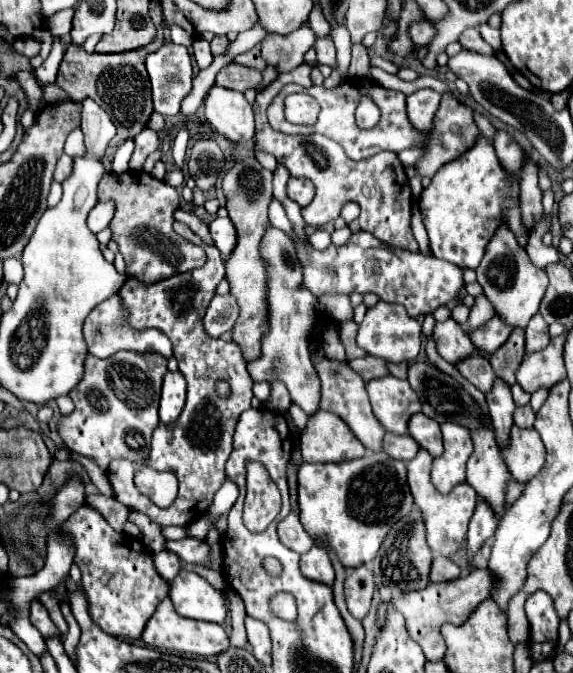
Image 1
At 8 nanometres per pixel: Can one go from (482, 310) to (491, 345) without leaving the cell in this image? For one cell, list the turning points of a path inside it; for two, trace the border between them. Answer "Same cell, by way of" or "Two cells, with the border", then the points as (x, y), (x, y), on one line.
Two cells, with the border (470, 330), (476, 330), (480, 327), (483, 327), (484, 325), (487, 325), (488, 321), (491, 321), (497, 314)

